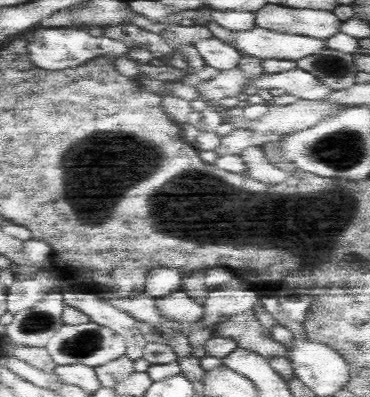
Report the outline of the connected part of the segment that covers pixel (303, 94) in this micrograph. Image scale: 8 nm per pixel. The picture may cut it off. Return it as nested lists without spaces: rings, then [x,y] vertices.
[[[295,68],[291,72],[283,74],[263,74],[251,82],[251,90],[263,90],[263,88],[277,88],[285,90],[285,94],[293,94],[299,100],[327,100],[329,94],[335,90],[323,82],[319,82],[311,72],[303,68]]]

